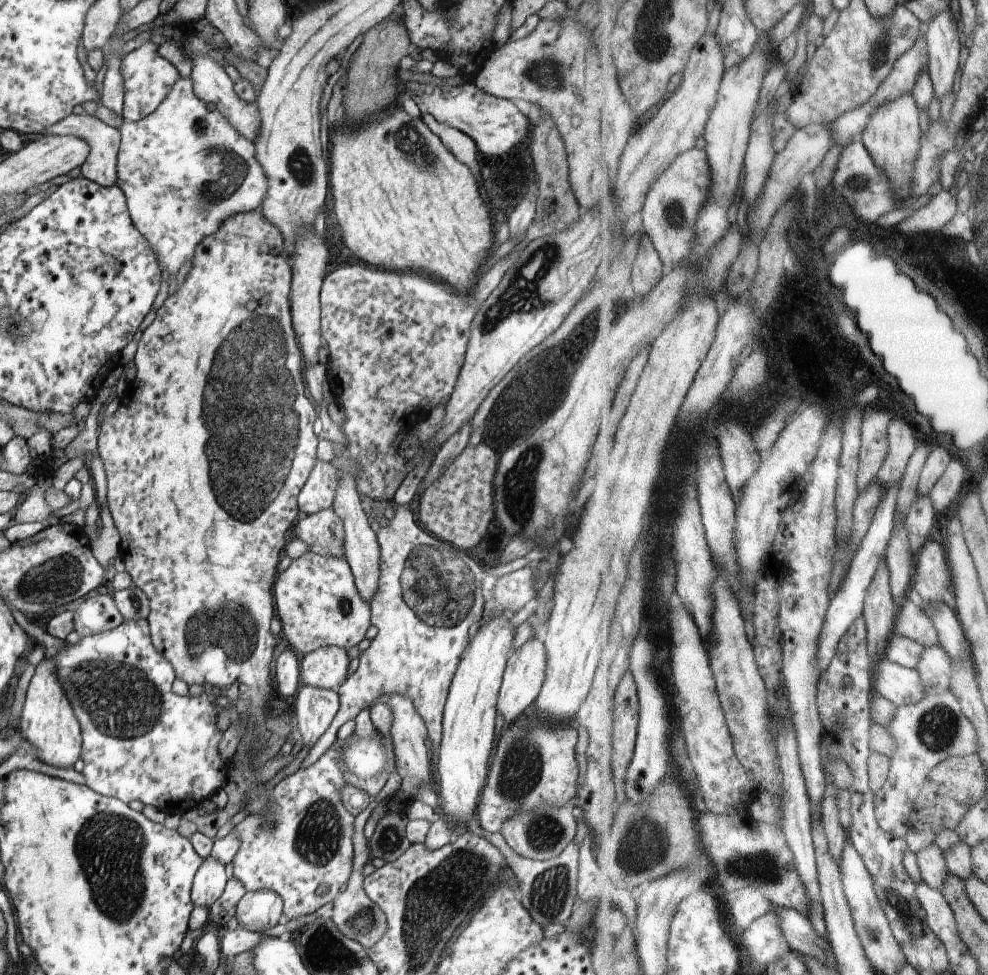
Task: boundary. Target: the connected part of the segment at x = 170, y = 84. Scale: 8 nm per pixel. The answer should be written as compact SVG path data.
M147 42L136 52L128 53L122 58L122 86L124 86L124 106L122 116L125 121L138 122L152 114L160 103L180 80L180 74L170 60L166 60L159 52L159 46Z

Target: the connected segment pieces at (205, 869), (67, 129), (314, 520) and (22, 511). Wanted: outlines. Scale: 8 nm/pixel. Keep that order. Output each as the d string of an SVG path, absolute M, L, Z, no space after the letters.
M208 856L196 871L191 888L193 906L212 906L227 882L225 865L218 858Z
M83 112L79 115L72 113L70 116L66 116L64 120L56 122L54 126L50 126L46 132L48 132L48 135L82 138L90 146L90 152L86 162L81 166L81 174L87 179L92 180L92 182L100 184L100 186L112 186L112 184L116 184L117 154L121 143L121 132L119 129L102 122L96 116Z
M332 507L300 515L291 531L291 537L304 540L310 551L332 558L345 558L344 535L342 518Z
M38 484L27 491L13 522L45 522L45 528L60 523L60 519L51 516L52 509L44 500L44 494Z

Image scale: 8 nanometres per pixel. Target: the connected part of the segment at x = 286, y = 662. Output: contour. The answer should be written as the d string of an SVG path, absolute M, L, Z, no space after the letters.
M288 647L276 658L274 670L276 670L276 684L278 684L277 695L292 701L302 686L300 657Z

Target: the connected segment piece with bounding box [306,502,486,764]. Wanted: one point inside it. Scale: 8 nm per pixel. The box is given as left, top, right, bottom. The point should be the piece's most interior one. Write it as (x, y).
(429, 593)

